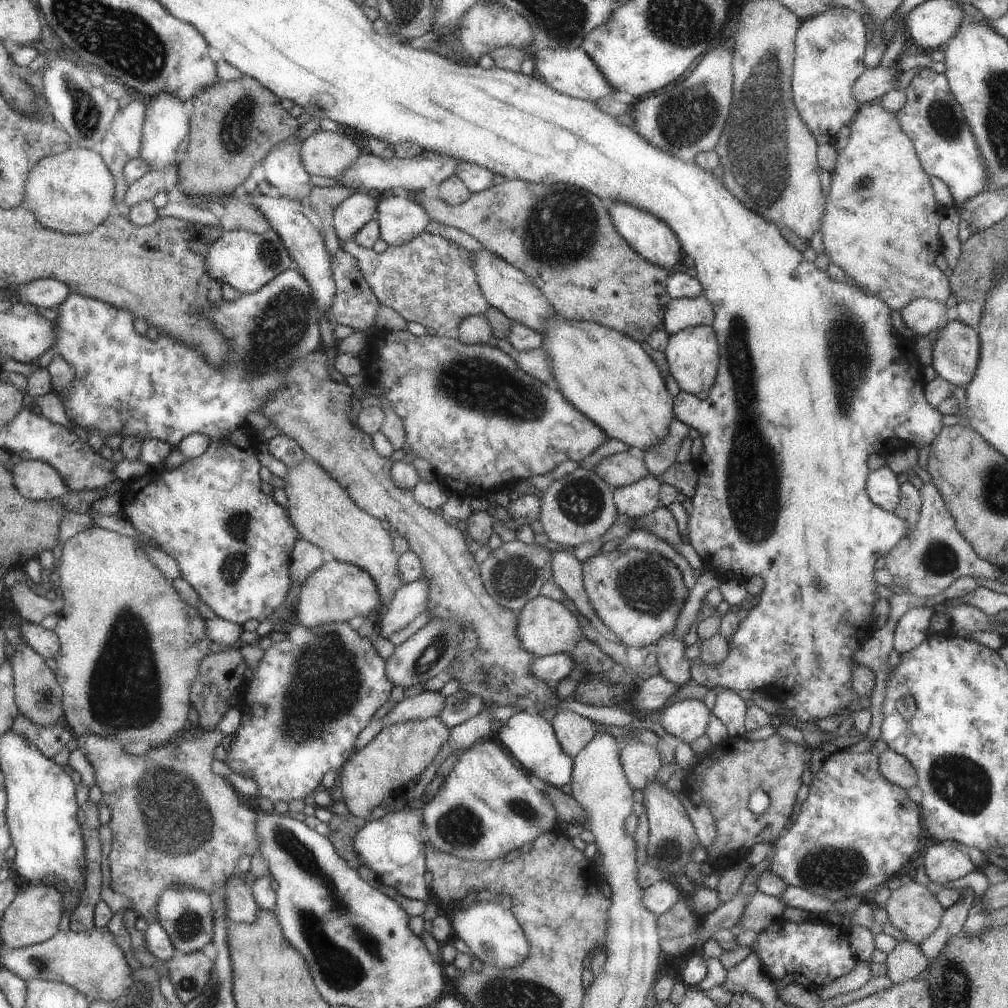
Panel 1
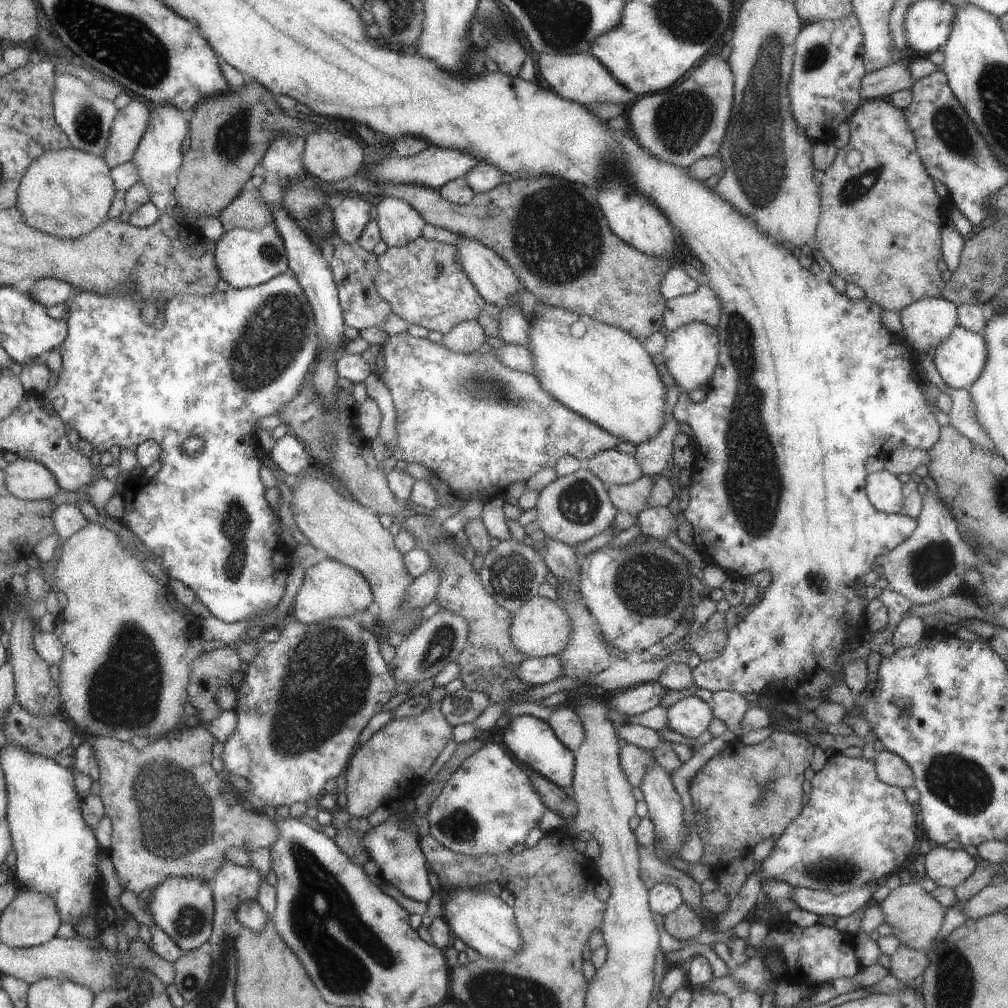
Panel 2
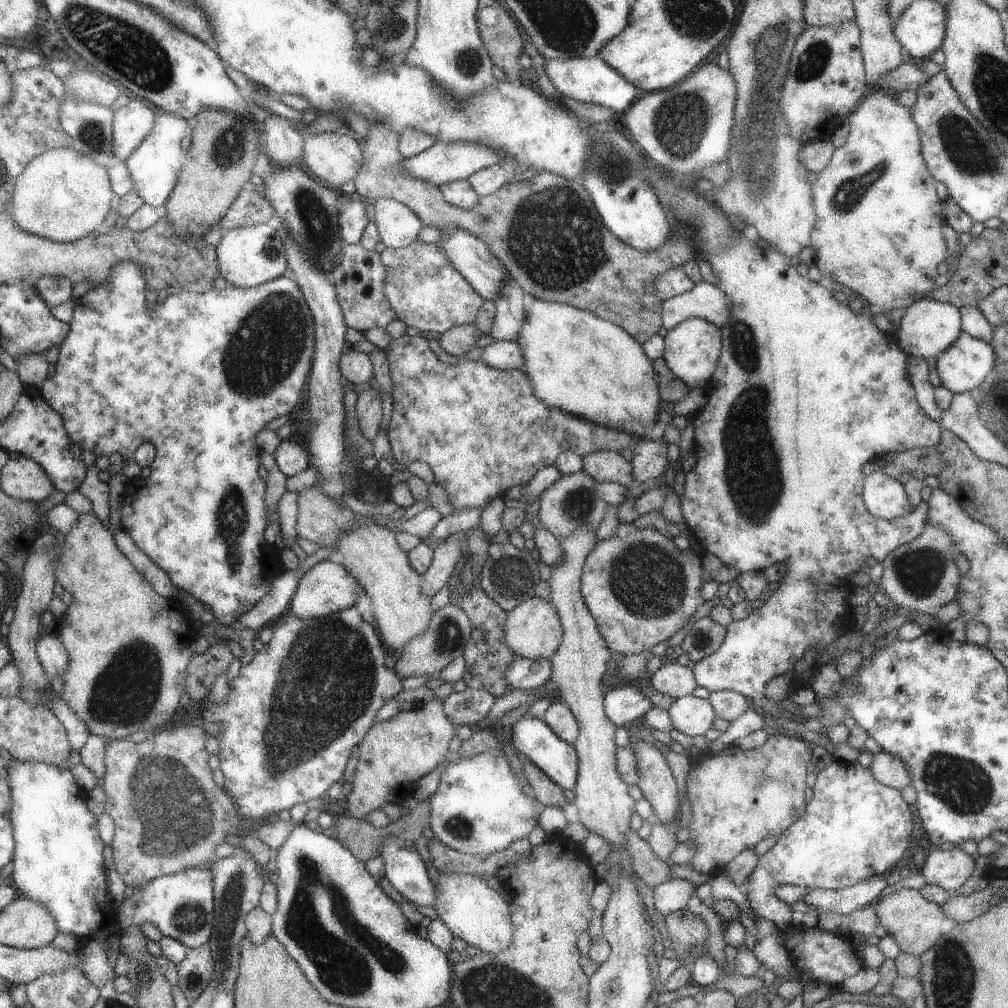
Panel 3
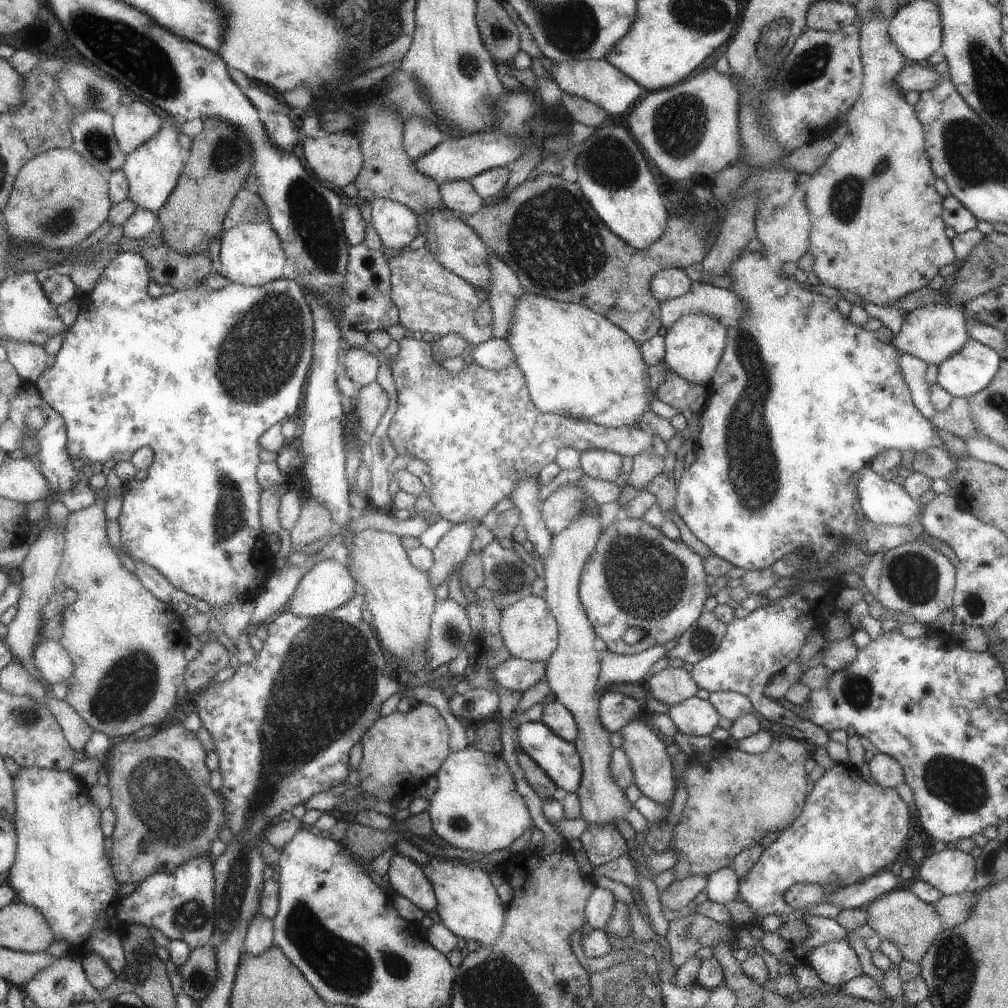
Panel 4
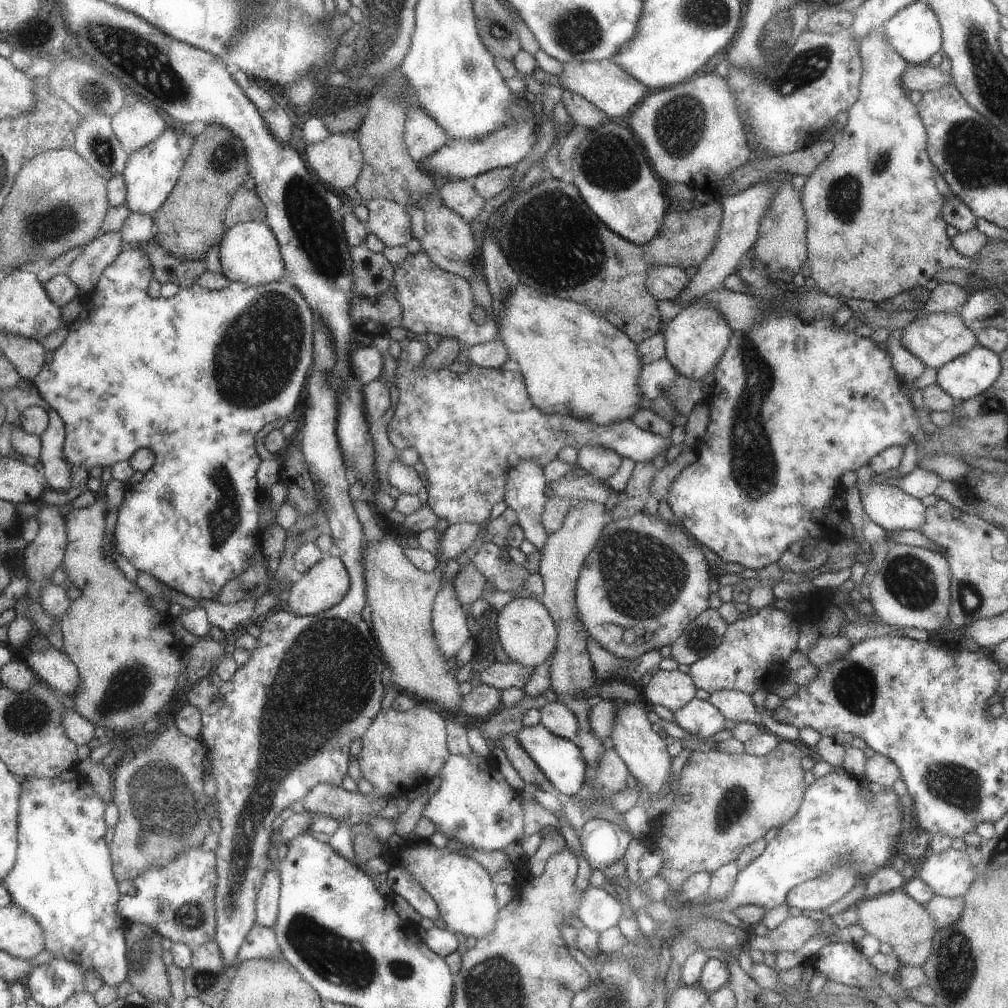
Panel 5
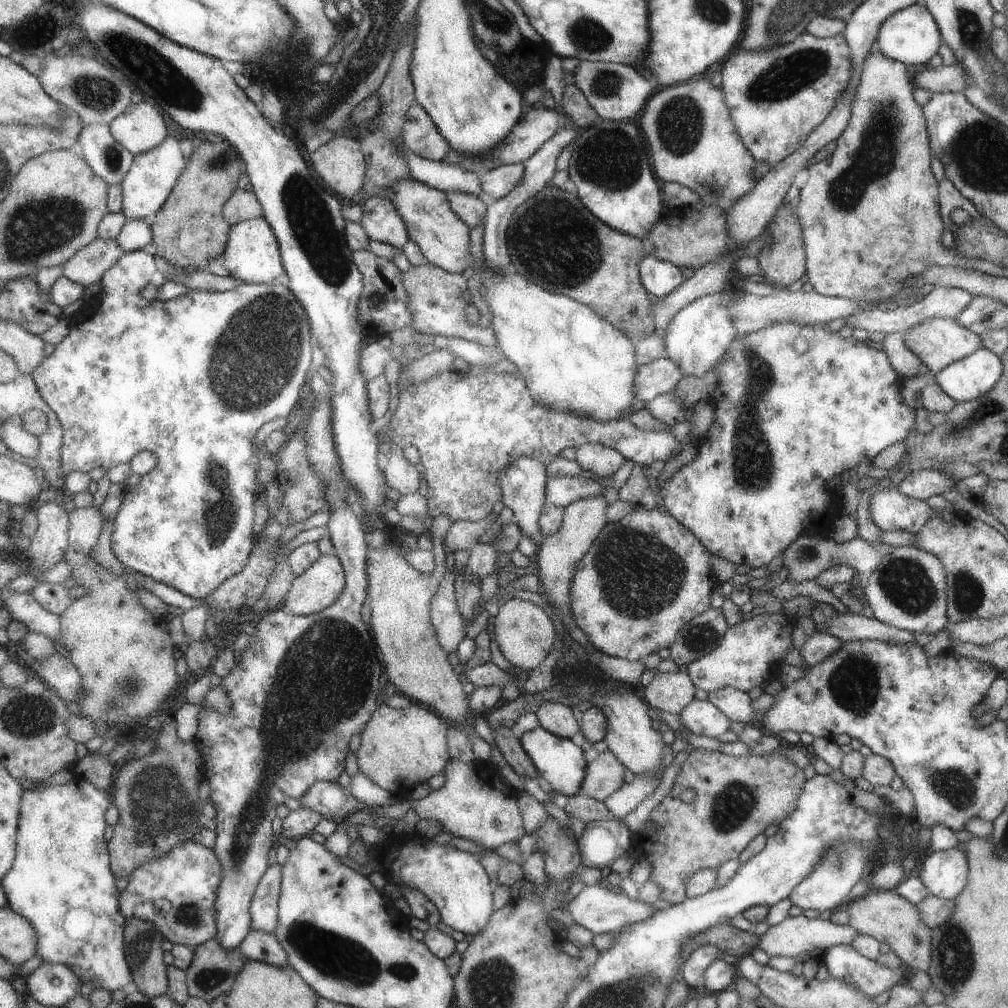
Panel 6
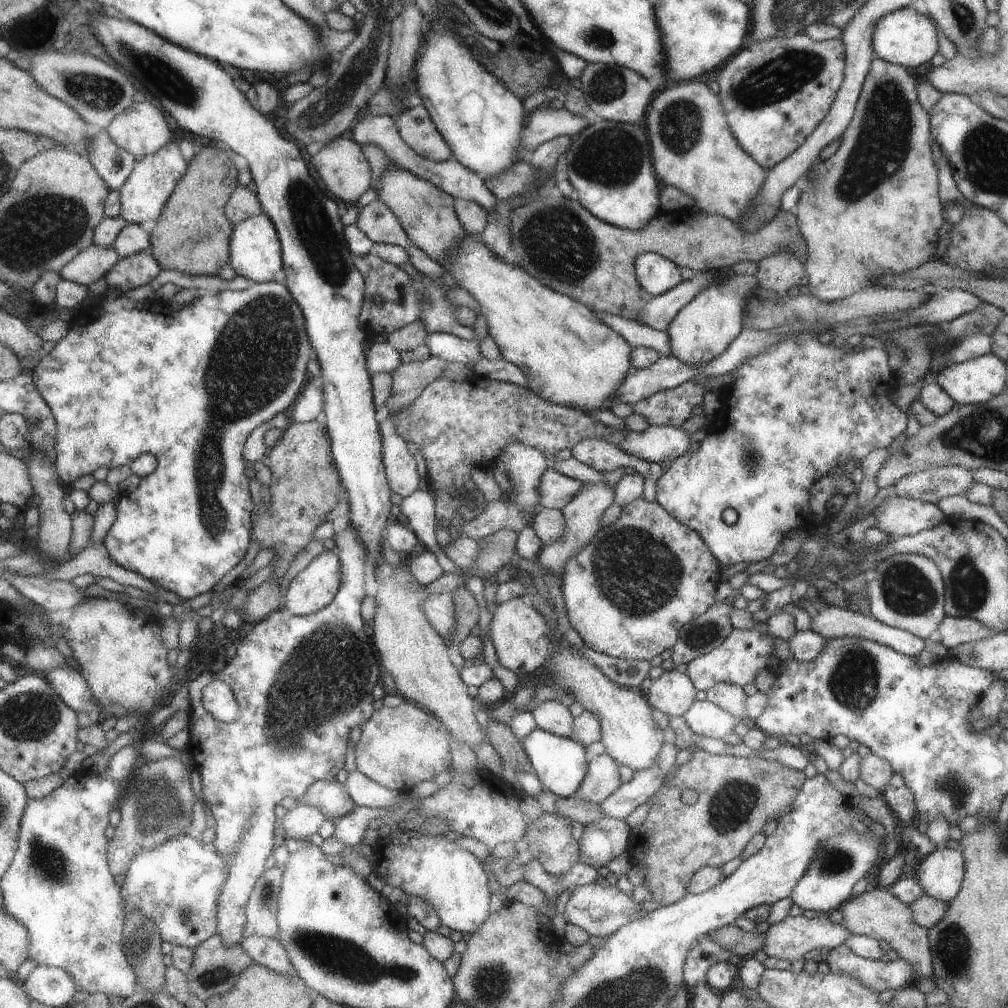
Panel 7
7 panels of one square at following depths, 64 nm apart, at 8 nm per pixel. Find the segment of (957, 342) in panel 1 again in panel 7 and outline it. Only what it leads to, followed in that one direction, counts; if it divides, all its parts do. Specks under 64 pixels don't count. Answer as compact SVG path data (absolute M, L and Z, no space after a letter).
M990 352L977 356L977 358L948 364L937 373L937 384L943 392L947 393L954 404L981 404L981 402L987 402L989 398L1003 392L1005 380L1007 380L1005 363Z

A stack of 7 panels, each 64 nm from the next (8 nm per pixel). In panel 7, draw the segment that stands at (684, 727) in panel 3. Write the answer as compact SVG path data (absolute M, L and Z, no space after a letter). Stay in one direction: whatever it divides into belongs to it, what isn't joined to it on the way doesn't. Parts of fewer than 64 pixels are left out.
M707 699L702 701L693 700L691 706L683 712L683 719L691 732L700 737L710 739L722 739L733 734L733 728L746 721L729 714L727 710L711 704Z

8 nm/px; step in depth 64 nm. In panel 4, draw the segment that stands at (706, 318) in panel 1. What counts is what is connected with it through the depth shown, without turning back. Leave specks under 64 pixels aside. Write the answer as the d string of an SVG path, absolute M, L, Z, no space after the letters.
M697 283L681 296L660 301L659 307L660 324L665 329L686 314L705 314L729 327L745 312L743 301L729 289L703 283Z

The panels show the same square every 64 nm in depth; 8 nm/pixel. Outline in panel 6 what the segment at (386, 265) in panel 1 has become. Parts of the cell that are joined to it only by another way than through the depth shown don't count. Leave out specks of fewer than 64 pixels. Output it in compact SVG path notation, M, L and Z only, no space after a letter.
M427 260L419 265L409 265L406 271L401 272L401 280L407 292L407 310L411 312L411 322L407 327L415 328L417 332L430 335L431 338L440 334L493 348L496 344L493 326L490 323L485 326L471 325L465 320L465 308L472 304L469 302L466 278L465 275L443 270Z

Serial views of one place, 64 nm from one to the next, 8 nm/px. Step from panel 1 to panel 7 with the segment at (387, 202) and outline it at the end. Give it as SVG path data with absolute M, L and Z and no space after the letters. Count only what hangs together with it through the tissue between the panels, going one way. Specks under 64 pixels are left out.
M375 199L373 202L360 208L357 226L377 244L397 245L409 248L410 238L403 224L394 216L393 210Z

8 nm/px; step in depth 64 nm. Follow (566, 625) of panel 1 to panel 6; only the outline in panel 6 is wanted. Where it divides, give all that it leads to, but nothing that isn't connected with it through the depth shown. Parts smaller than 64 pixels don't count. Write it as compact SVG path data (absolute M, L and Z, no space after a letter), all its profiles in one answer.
M516 598L501 601L497 614L492 618L492 623L493 638L497 642L501 656L509 662L512 670L517 670L523 675L540 664L555 642L556 634L551 620L543 608L529 601Z

